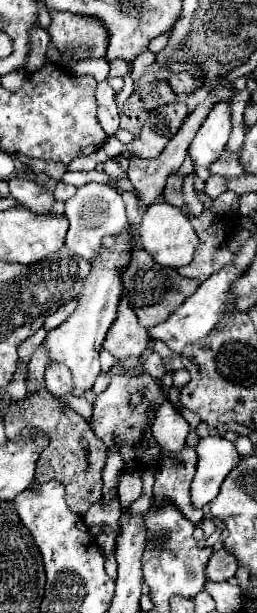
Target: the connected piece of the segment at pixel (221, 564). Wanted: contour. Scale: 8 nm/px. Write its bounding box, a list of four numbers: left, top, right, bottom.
[206,548,238,582]

